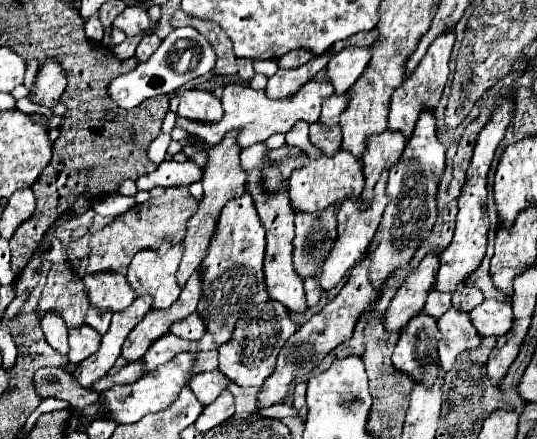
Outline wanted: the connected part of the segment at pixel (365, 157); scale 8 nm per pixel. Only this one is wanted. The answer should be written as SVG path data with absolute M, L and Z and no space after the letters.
M389 129L367 137L367 145L361 155L363 173L365 173L365 187L361 193L363 201L371 201L371 189L375 185L375 181L379 179L383 169L391 167L395 163L395 159L401 157L403 145L405 145L403 133L395 133Z

